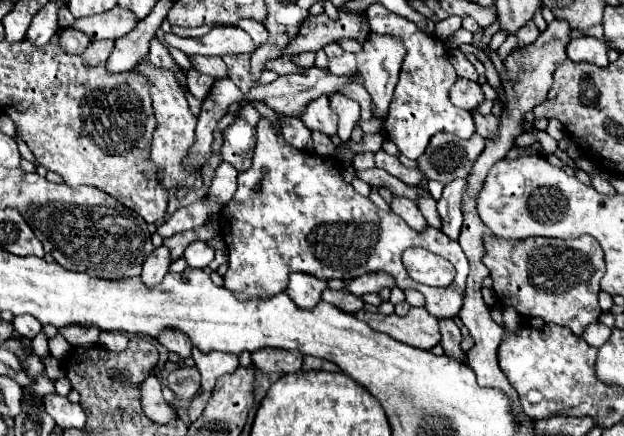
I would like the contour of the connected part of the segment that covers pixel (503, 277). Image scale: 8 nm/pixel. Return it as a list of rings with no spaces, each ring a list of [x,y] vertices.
[[[498,236],[486,238],[484,264],[490,268],[494,292],[504,306],[514,306],[520,316],[542,318],[558,326],[568,326],[576,336],[600,316],[598,292],[604,274],[600,244],[590,236],[576,240],[526,238],[508,242]]]

